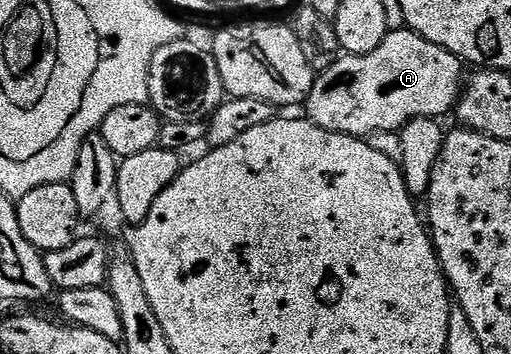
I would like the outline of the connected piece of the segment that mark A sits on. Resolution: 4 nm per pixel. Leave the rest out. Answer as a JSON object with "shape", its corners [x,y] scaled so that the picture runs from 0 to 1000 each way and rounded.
{"shape":[[[800,82],[757,88],[751,116],[710,155],[671,153],[638,201],[620,203],[607,268],[595,294],[597,333],[650,376],[720,387],[738,370],[785,373],[798,342],[838,331],[863,339],[890,311],[908,254],[908,181],[902,167]]]}

